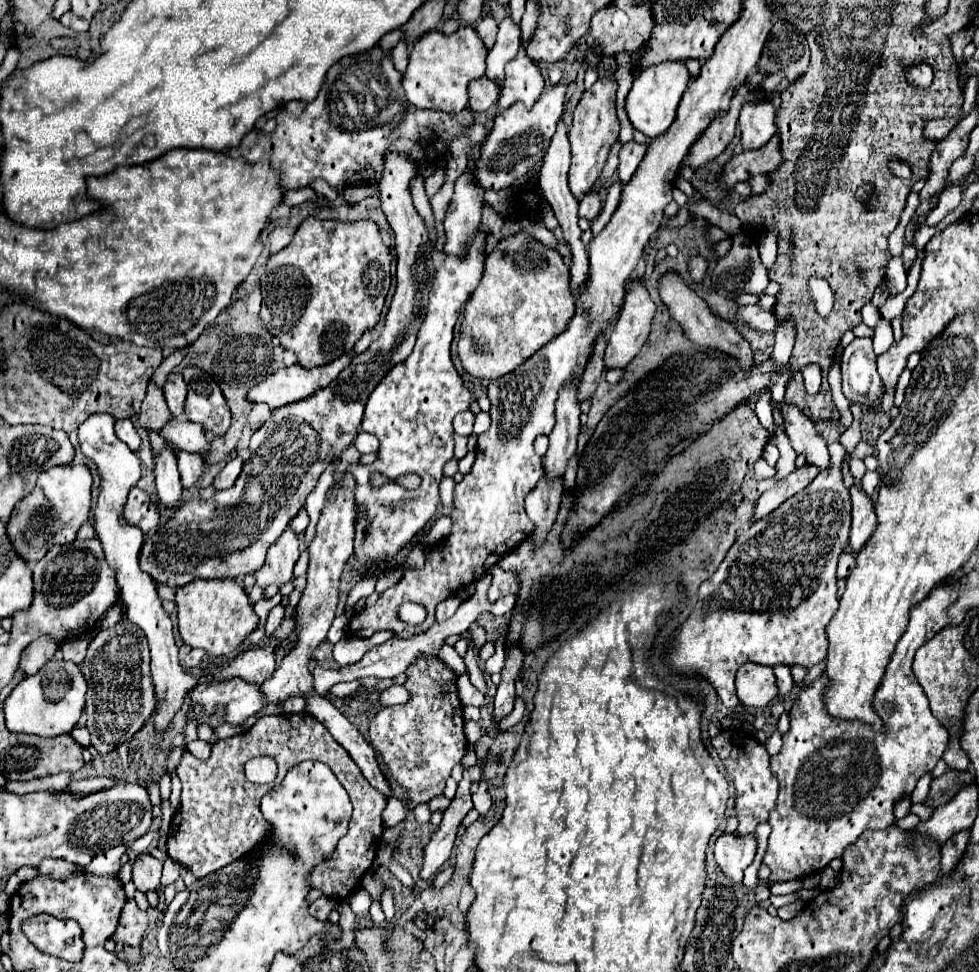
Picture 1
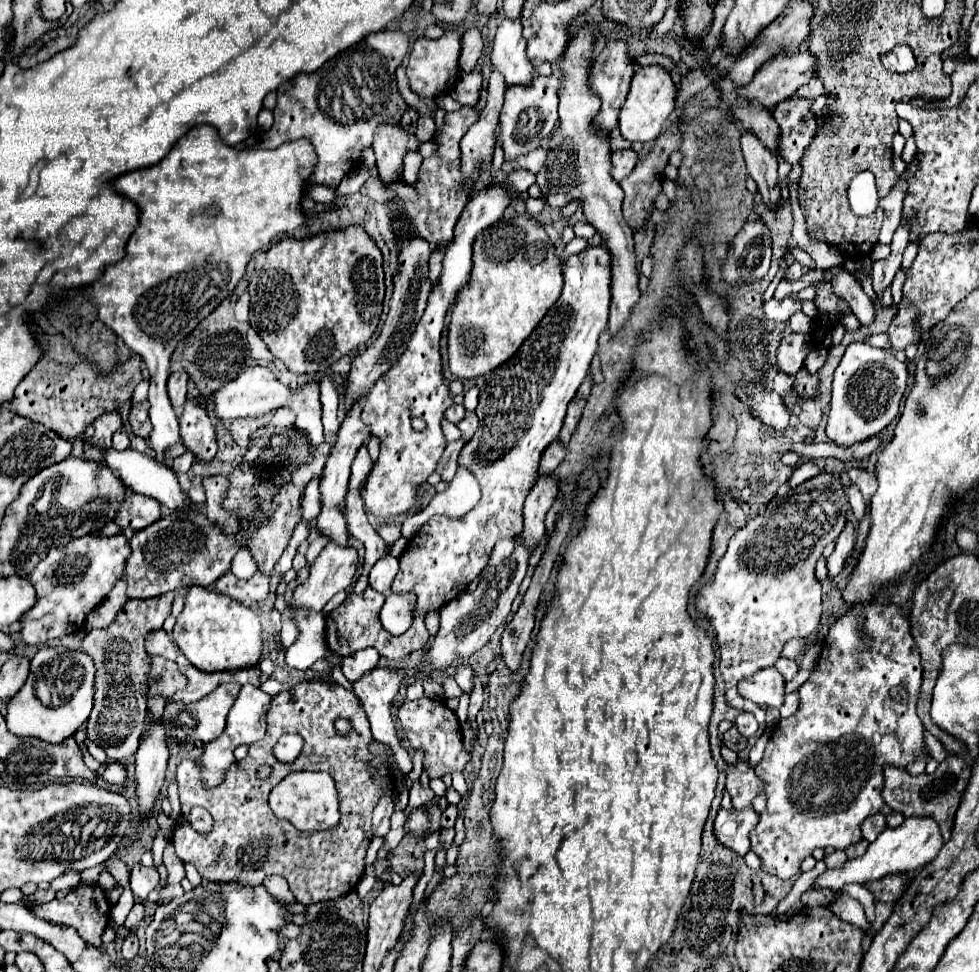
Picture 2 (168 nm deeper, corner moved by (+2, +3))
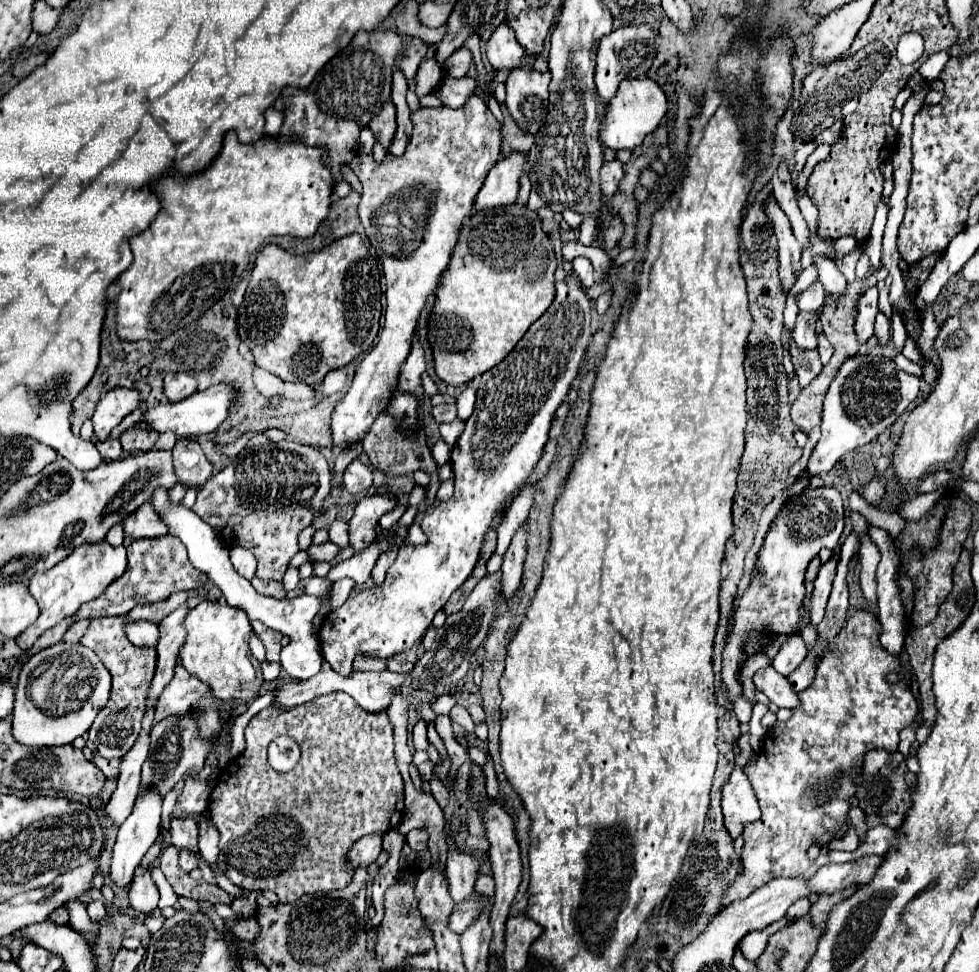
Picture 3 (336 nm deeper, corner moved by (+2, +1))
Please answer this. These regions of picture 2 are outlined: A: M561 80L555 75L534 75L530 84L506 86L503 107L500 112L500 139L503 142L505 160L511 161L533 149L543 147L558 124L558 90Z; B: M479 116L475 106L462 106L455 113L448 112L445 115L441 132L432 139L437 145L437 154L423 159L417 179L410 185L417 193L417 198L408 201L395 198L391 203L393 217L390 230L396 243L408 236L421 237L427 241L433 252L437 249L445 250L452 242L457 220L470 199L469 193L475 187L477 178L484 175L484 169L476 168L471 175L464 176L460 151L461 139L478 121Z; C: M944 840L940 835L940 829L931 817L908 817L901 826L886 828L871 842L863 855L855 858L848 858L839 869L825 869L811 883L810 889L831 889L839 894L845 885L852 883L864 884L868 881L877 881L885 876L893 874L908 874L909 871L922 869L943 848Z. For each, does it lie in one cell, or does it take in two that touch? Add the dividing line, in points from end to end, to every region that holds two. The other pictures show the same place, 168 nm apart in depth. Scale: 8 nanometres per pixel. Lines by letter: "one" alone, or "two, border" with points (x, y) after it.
A: one
B: one
C: one

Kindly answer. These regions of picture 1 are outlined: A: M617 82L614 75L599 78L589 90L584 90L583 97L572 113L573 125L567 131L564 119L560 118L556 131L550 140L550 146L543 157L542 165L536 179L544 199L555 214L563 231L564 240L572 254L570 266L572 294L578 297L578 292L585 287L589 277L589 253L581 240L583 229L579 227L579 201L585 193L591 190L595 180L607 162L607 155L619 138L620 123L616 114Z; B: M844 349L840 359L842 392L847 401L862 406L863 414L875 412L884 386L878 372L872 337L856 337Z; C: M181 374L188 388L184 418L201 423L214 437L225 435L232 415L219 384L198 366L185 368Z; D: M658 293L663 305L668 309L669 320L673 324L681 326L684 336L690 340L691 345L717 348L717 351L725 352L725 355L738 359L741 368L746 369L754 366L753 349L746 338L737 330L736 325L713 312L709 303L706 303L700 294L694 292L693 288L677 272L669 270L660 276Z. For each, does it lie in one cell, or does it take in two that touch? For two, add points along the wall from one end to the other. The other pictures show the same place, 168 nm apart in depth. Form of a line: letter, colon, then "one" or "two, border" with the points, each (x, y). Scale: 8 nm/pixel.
A: two, border (568, 132), (571, 156), (567, 173), (567, 185), (571, 194), (578, 201)
B: one
C: one
D: one

